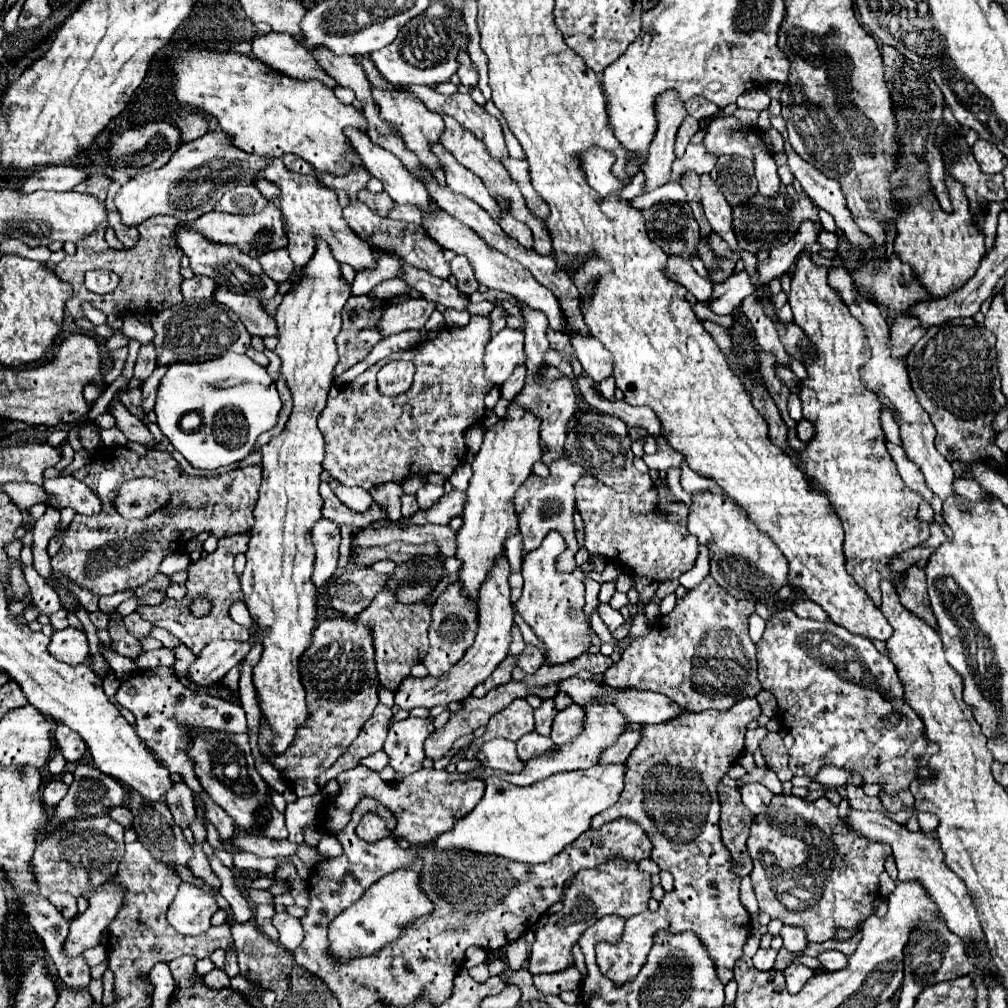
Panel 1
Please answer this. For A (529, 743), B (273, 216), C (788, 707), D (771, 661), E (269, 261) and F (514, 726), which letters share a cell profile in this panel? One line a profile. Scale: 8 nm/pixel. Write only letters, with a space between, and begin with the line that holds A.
A
B
C D
E
F

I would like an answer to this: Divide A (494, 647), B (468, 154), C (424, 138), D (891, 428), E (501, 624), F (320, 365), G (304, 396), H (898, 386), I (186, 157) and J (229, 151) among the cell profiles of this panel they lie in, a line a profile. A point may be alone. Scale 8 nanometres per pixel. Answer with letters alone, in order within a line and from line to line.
A E
B
C
D
F G
H
I J

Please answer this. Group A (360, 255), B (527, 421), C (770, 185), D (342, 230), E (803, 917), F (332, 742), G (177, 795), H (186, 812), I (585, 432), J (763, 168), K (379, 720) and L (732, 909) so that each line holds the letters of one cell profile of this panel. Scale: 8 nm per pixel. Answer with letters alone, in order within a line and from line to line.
A D
B
C J
E
F
G H
I
K
L

